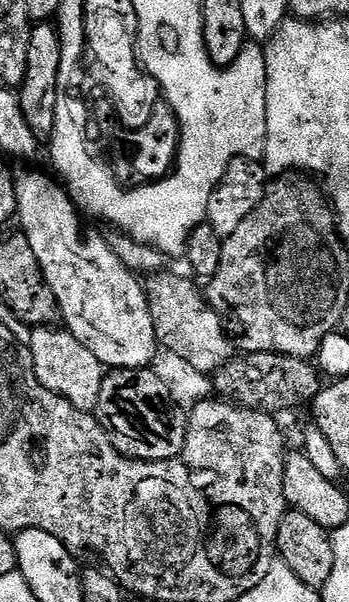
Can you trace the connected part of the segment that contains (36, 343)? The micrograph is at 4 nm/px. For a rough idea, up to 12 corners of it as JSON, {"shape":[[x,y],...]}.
{"shape":[[60,326],[32,328],[46,390],[95,413],[106,369]]}

